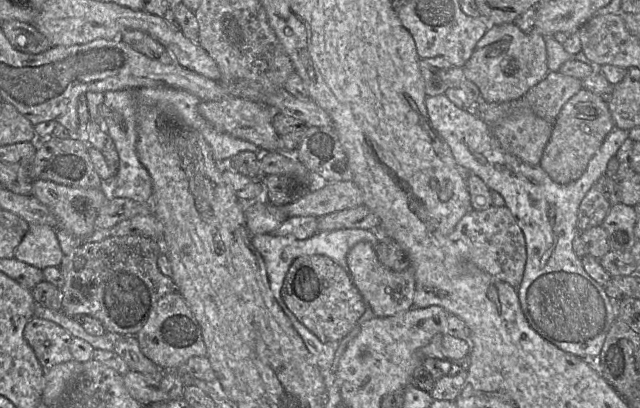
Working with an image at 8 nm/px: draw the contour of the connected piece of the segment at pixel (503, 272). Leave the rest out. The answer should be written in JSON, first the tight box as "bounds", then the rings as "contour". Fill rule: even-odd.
{"bounds":[450,206,526,288],"contour":[[[507,206],[471,210],[456,225],[450,239],[461,247],[461,256],[500,281],[517,288],[526,263],[526,241],[516,218]]]}

